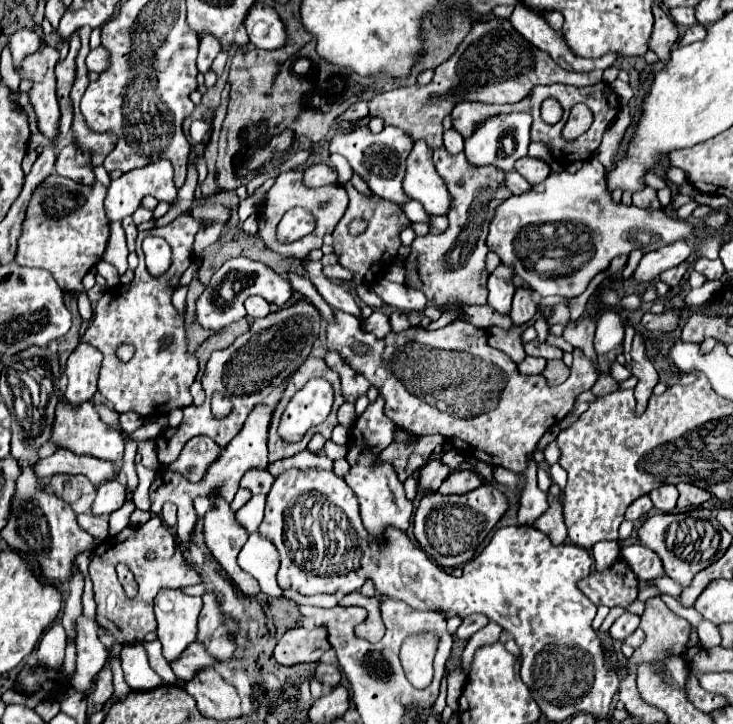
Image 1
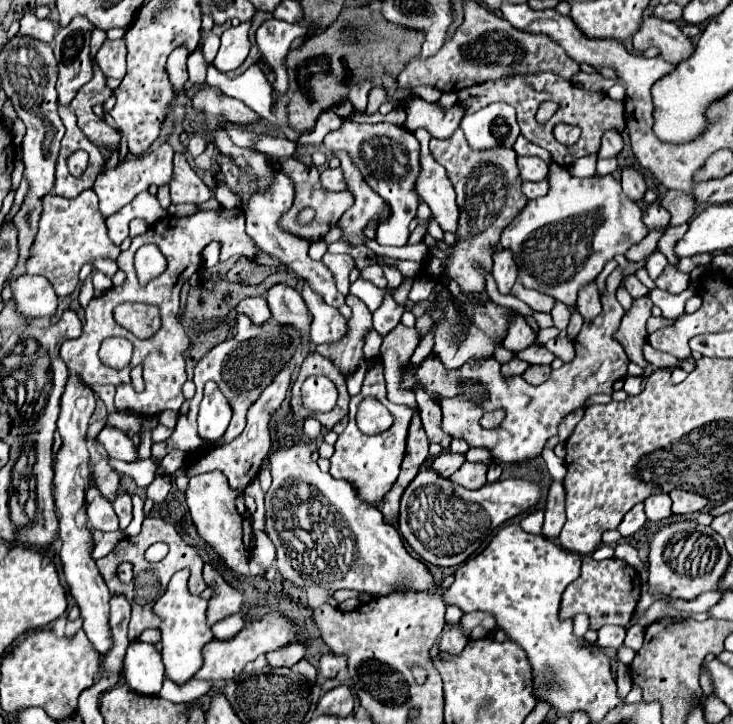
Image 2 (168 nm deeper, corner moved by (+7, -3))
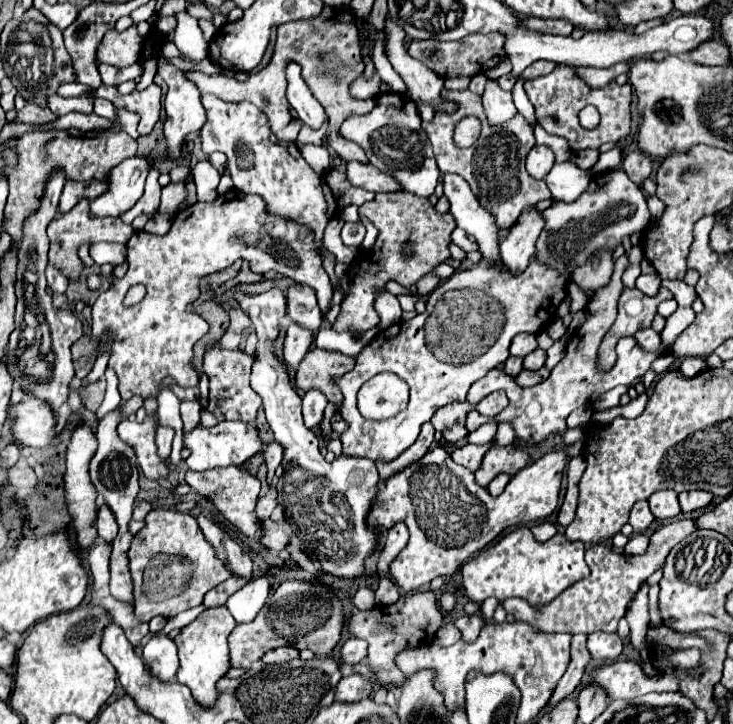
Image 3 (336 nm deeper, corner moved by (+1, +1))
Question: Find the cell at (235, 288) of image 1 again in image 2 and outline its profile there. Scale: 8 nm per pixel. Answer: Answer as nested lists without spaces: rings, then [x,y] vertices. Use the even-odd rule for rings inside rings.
[[[275,284],[265,292],[265,300],[275,322],[297,326],[297,330],[303,334],[309,330],[311,316],[297,290],[287,284]]]

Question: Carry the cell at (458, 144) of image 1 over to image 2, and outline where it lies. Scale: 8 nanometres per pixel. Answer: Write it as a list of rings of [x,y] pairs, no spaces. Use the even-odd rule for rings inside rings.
[[[413,98],[407,106],[407,120],[405,120],[405,128],[407,130],[417,130],[417,126],[425,128],[433,138],[449,138],[457,128],[459,122],[463,118],[463,110],[455,104],[449,110],[439,108],[437,104],[429,104],[421,98]]]

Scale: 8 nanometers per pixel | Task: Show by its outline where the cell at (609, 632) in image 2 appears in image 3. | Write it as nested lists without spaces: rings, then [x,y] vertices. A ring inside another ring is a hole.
[[[595,632],[587,640],[587,648],[591,652],[591,658],[599,662],[613,662],[619,658],[623,650],[623,640],[617,634],[607,632]]]

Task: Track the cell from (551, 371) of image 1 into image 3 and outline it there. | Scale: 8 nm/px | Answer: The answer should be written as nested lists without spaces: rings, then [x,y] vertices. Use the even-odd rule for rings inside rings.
[[[541,368],[541,370],[521,370],[517,376],[515,376],[515,382],[521,386],[521,388],[527,388],[527,386],[535,386],[539,382],[543,382],[545,378],[549,376],[549,370],[547,368]]]

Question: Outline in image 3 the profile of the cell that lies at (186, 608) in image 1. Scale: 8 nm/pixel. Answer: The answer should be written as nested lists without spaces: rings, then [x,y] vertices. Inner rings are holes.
[[[225,606],[219,608],[207,608],[197,620],[193,620],[189,626],[181,630],[181,634],[175,638],[175,644],[179,648],[179,670],[177,670],[177,680],[185,686],[191,688],[195,700],[203,708],[213,708],[219,690],[217,682],[229,672],[231,662],[229,662],[229,646],[227,646],[227,636],[235,628],[233,616],[227,612]]]

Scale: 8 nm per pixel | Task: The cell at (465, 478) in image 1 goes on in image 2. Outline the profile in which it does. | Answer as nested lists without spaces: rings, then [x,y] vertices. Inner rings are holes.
[[[465,462],[455,474],[451,474],[449,480],[453,484],[461,484],[463,488],[481,488],[483,484],[487,484],[485,472],[487,472],[487,464]]]

